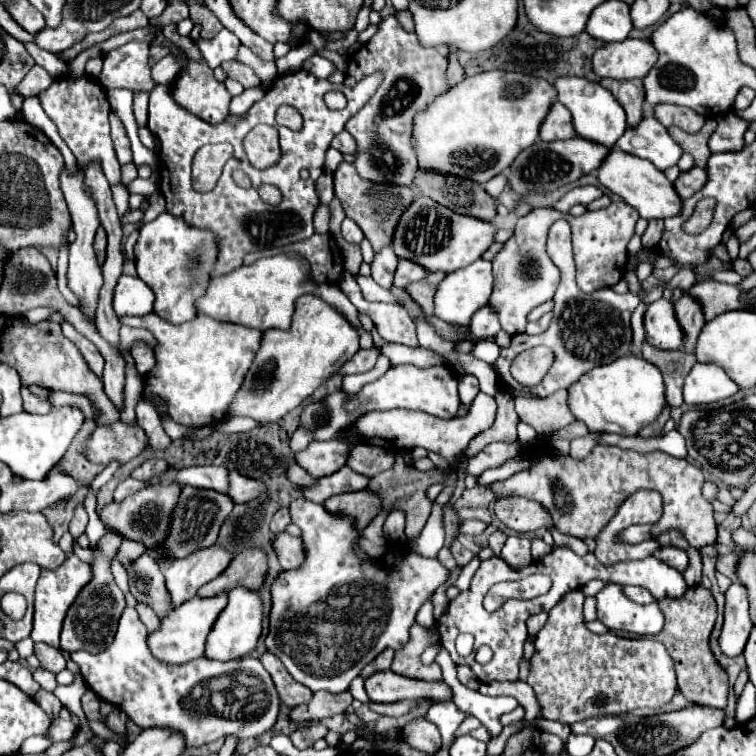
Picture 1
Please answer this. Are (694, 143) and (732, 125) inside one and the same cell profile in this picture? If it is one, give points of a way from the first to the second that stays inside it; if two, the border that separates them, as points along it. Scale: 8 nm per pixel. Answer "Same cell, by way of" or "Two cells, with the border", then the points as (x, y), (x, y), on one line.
Two cells, with the border (713, 154), (713, 152), (710, 150), (710, 147), (708, 146), (708, 142), (710, 136), (714, 133), (714, 130), (717, 128), (717, 122), (715, 118)

